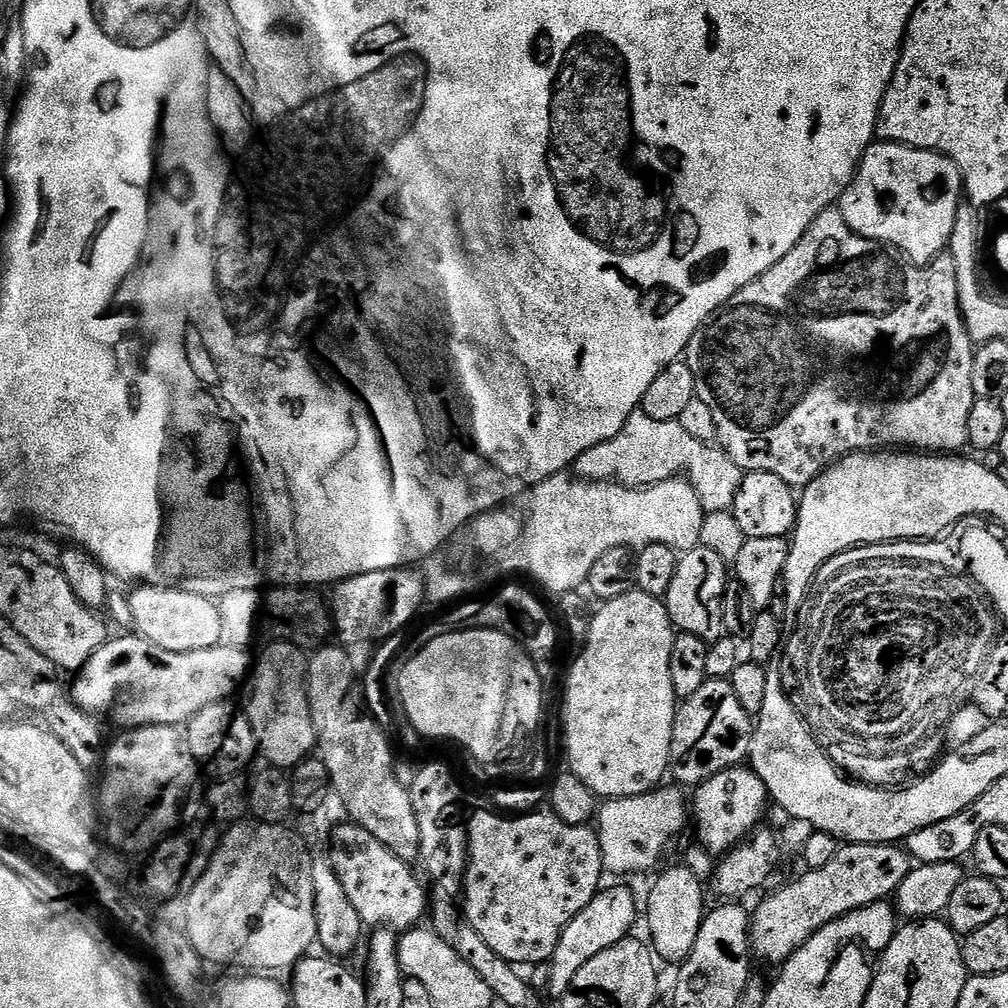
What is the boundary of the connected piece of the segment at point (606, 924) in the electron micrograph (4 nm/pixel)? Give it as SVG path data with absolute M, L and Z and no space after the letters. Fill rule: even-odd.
M608 888L596 893L594 899L579 912L566 928L558 950L554 950L550 967L552 967L552 992L556 998L562 997L571 986L574 974L590 962L602 950L610 950L618 942L629 939L633 935L632 927L636 924L636 896L628 888Z

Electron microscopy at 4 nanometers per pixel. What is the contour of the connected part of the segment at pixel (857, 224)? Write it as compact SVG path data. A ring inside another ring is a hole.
M873 142L838 207L859 236L898 248L911 263L927 266L951 245L965 192L959 166L941 152Z

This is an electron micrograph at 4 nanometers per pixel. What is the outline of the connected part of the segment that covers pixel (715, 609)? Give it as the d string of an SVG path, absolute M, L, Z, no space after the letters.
M697 546L683 553L666 597L672 623L681 633L689 632L703 640L715 642L737 631L736 600L728 589L728 576L730 580L729 561L714 550Z

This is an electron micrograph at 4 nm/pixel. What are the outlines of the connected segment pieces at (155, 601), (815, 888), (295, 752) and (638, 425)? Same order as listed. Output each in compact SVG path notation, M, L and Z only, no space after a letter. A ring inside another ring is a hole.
M141 583L132 592L128 600L128 608L132 611L132 618L136 622L135 628L139 635L144 636L154 646L162 646L162 650L175 652L189 652L190 650L210 650L214 646L225 643L226 627L221 605L213 597L194 594L186 591L183 586L165 586L163 583Z
M849 844L839 849L828 865L805 871L805 876L789 882L785 888L772 892L754 908L752 919L752 946L757 957L768 964L783 965L807 940L830 922L842 918L859 908L878 904L889 899L888 895L899 893L904 879L913 872L914 859L907 847L896 844Z
M276 642L269 648L272 649L261 660L259 657L254 668L250 719L259 755L264 755L273 769L292 770L318 748L316 722L306 695L309 661L291 642Z
M643 414L631 416L625 422L624 429L614 438L586 450L586 454L577 458L574 472L581 480L606 480L625 486L647 486L686 474L690 483L696 487L707 513L729 511L736 503L736 495L739 494L740 484L745 478L745 473L728 457L727 452L719 447L698 442L698 438L694 438L690 430L683 428L679 420L659 420Z

